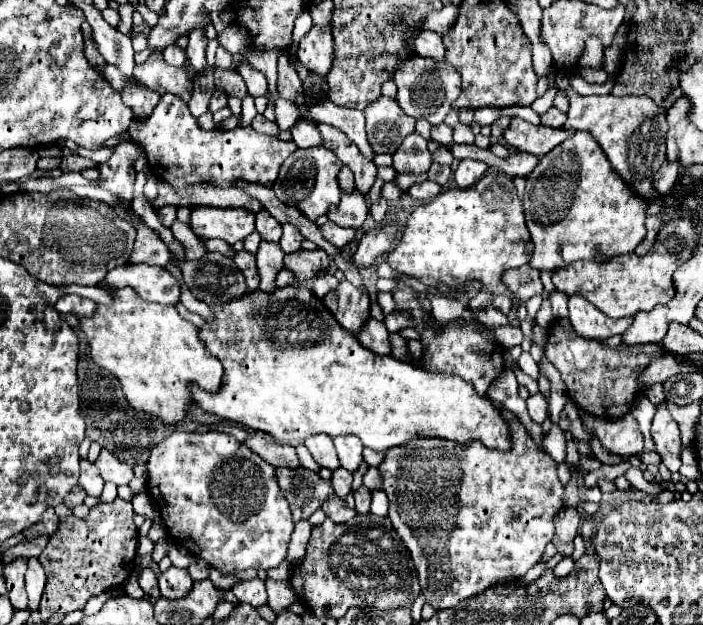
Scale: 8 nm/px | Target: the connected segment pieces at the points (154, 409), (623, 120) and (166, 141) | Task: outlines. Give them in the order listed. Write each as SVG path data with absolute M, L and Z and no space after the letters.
M121 287L121 289L109 289L111 305L99 305L99 309L93 313L93 317L79 317L81 329L87 335L87 343L91 345L91 357L97 365L111 371L121 379L121 387L125 393L125 399L133 409L153 413L161 417L165 423L177 423L185 417L185 411L191 407L191 395L187 391L187 383L195 381L207 391L217 391L223 377L221 363L209 355L203 349L203 343L197 337L197 327L189 321L181 319L175 307L171 305L159 305L159 303L147 303L143 301L135 289Z
M575 91L569 93L569 113L567 113L567 129L587 129L605 155L611 161L611 167L641 195L655 195L653 175L665 161L665 135L667 135L667 119L665 109L655 105L647 95L591 95L583 97Z
M169 93L159 99L155 111L151 117L147 117L147 121L133 121L129 131L133 139L143 147L153 173L173 187L197 181L219 181L221 185L237 177L267 185L277 179L283 161L293 151L297 151L295 141L281 141L277 137L257 133L251 127L233 131L201 131L197 127L197 119L187 109L187 103L181 97Z

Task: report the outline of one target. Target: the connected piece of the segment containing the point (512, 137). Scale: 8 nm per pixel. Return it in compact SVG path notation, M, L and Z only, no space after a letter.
M511 117L511 125L503 133L503 137L511 147L521 149L521 151L529 151L537 157L543 157L553 147L563 143L567 137L571 137L571 133L573 131L555 129L555 127L547 127L547 125L535 127L531 123L523 121L521 117Z

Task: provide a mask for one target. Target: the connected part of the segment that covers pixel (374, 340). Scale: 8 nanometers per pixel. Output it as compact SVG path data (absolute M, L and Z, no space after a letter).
M367 319L365 325L357 331L357 339L363 347L371 349L373 353L379 355L389 355L391 343L389 343L389 333L385 329L385 325L377 319Z

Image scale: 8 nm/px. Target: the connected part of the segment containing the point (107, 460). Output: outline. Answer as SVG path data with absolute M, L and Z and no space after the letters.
M107 447L101 449L101 455L97 457L95 465L97 465L101 477L105 481L113 481L115 485L129 485L133 479L133 463L117 459L113 455L113 451Z

